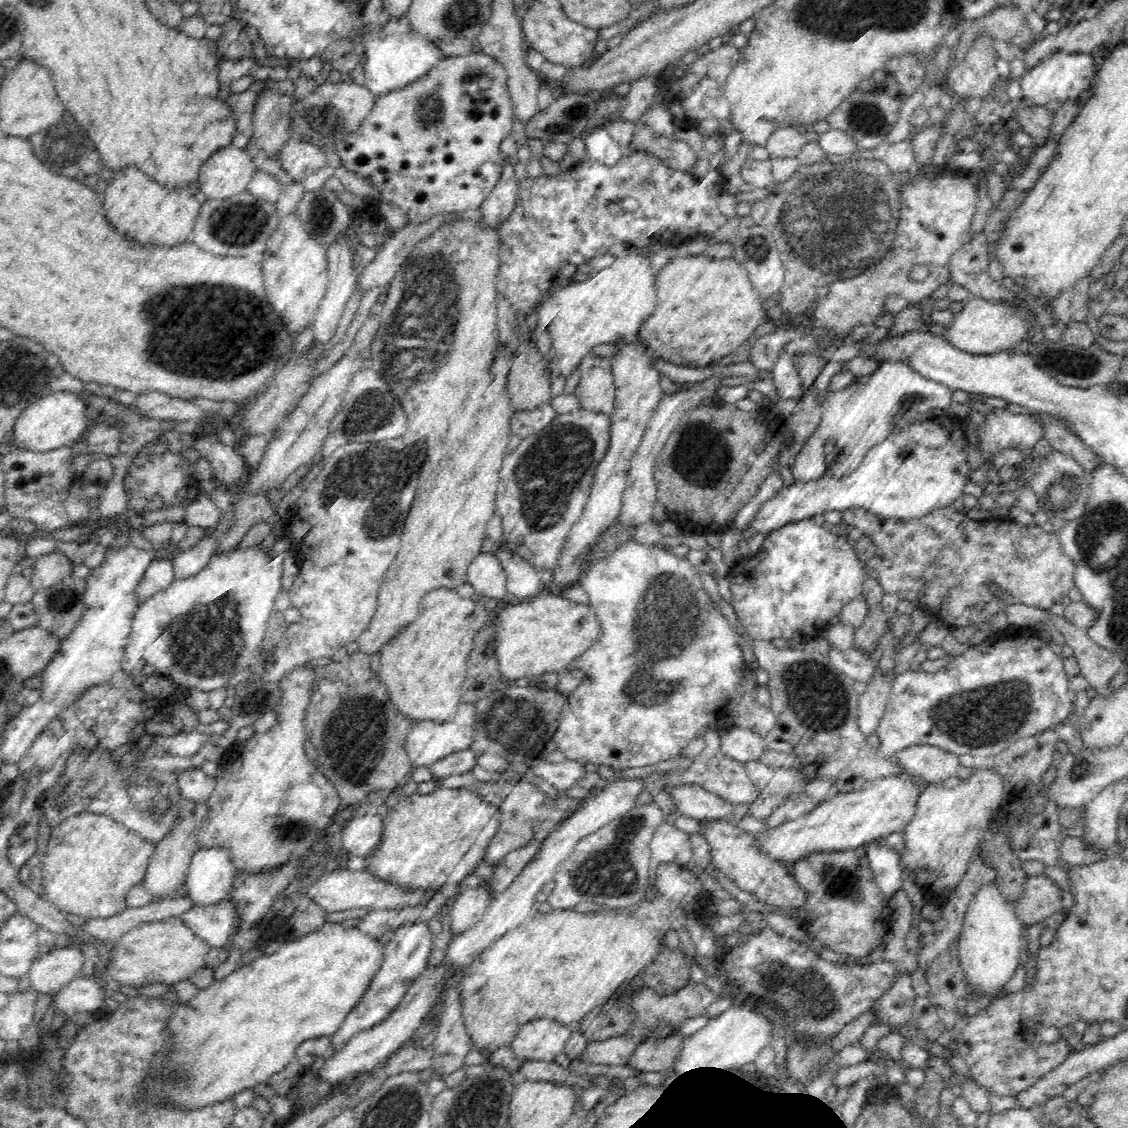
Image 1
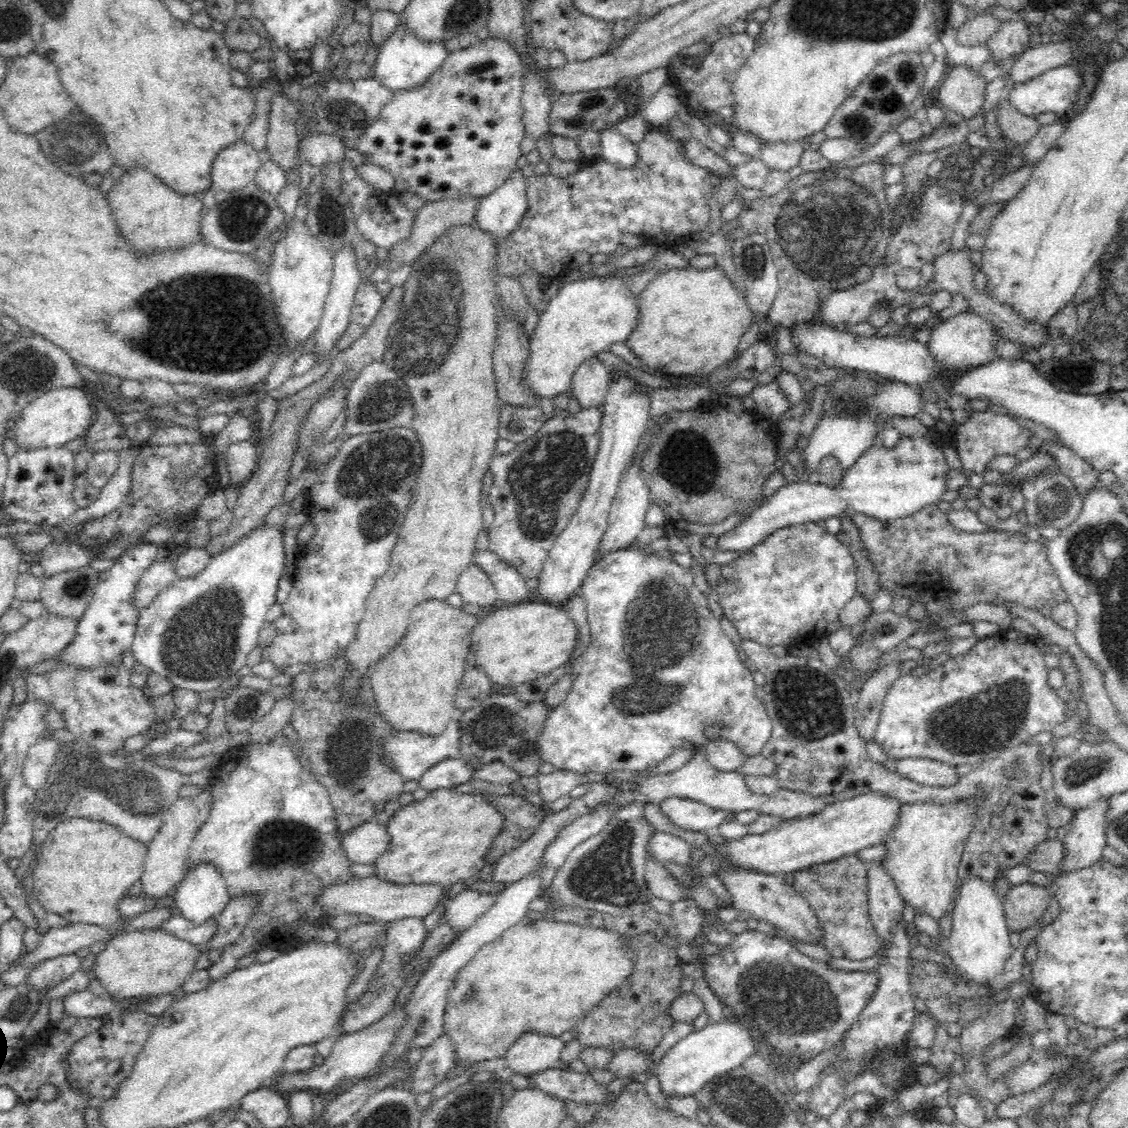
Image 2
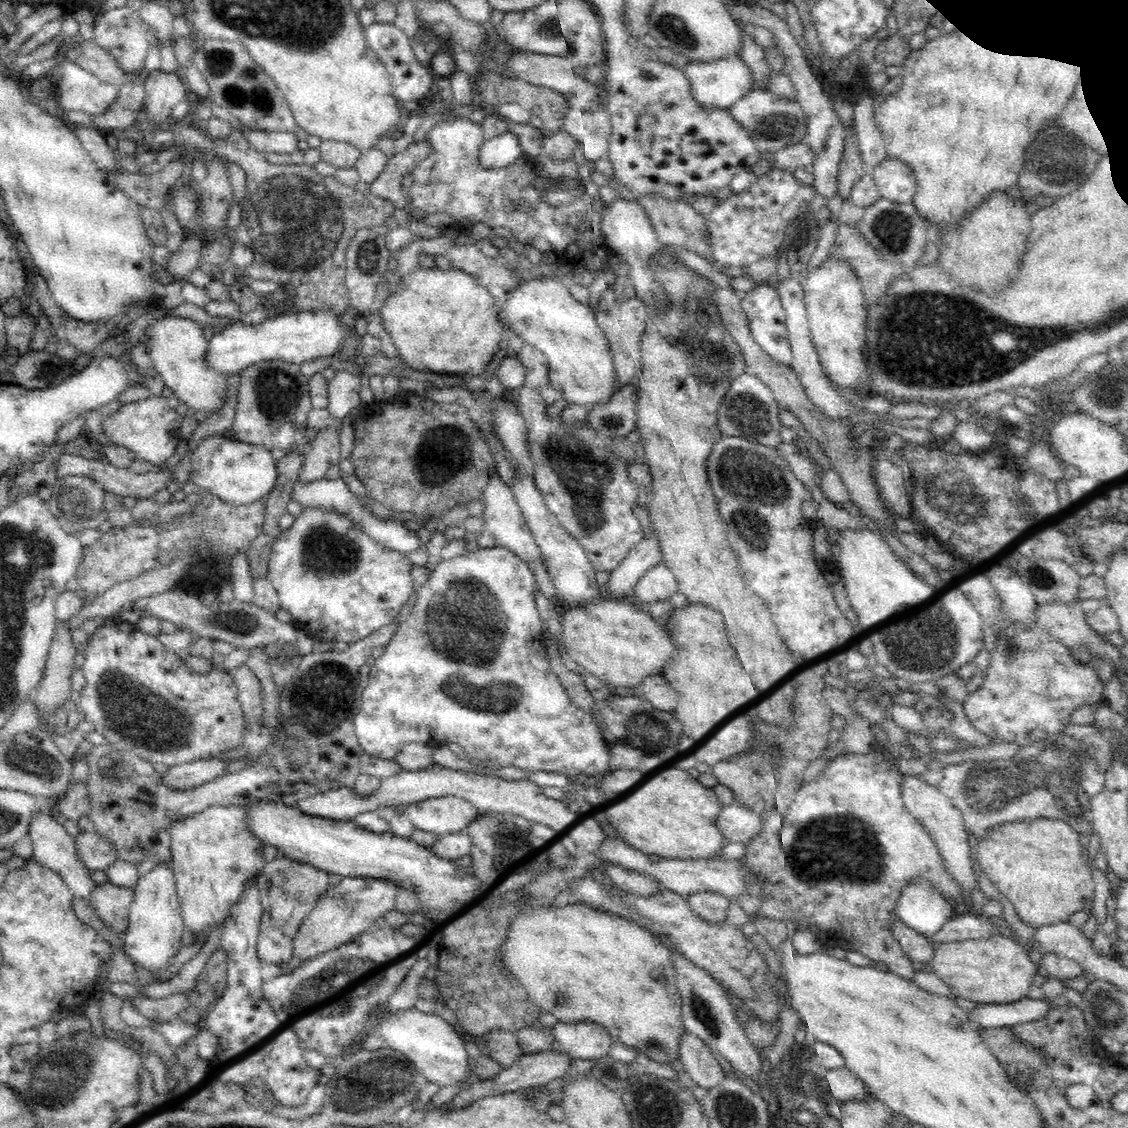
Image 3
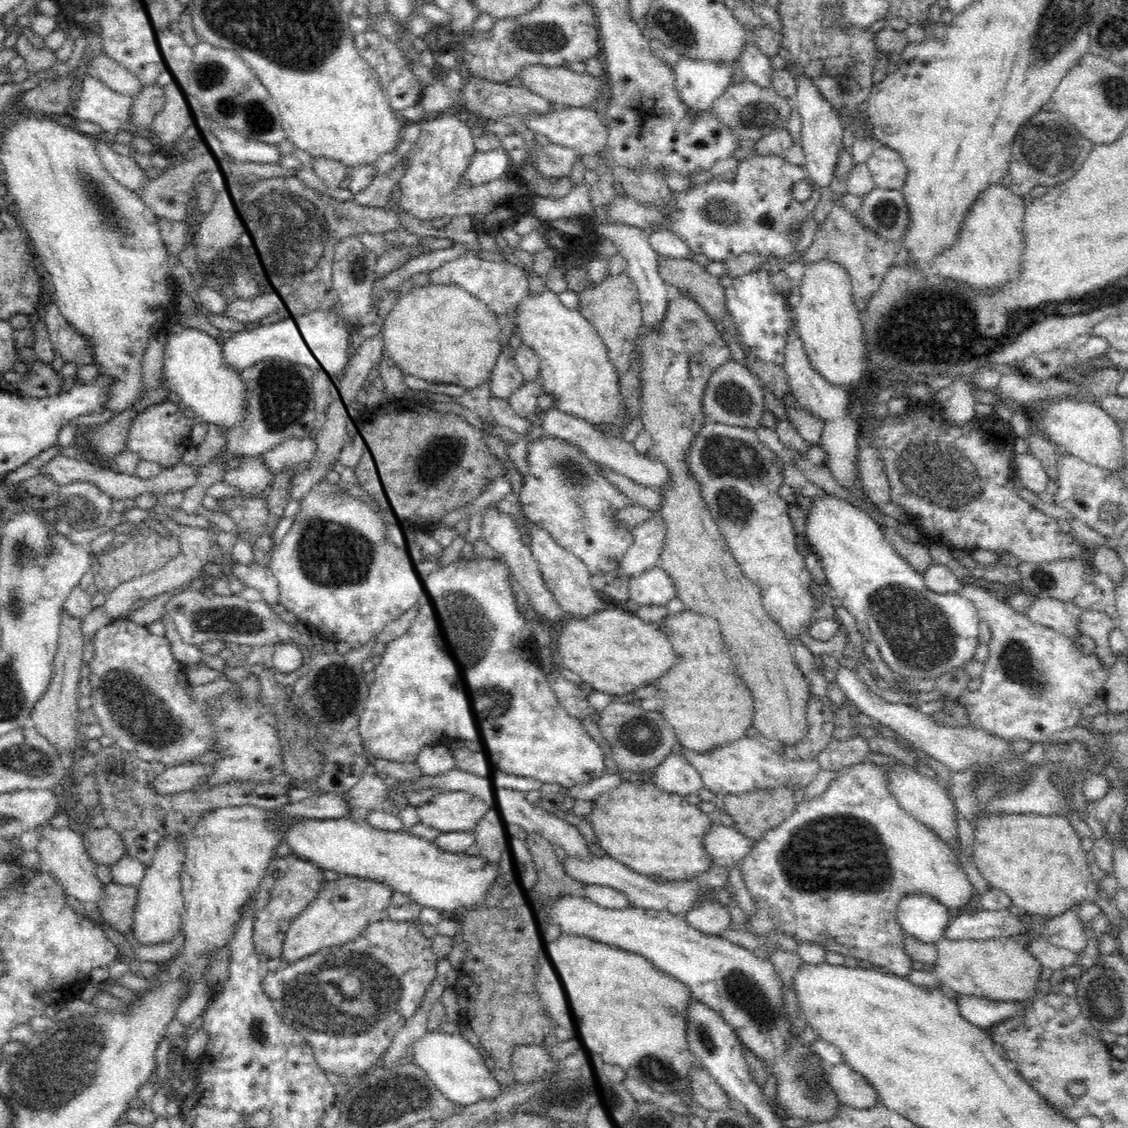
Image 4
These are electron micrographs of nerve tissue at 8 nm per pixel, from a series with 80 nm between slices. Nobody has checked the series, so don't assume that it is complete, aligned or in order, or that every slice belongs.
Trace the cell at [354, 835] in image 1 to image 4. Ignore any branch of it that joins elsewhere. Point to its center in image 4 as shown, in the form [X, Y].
[728, 847]

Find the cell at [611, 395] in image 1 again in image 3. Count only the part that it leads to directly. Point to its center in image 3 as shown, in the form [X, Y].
[536, 368]

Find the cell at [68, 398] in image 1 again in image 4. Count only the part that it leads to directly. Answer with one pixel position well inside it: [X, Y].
[1083, 429]

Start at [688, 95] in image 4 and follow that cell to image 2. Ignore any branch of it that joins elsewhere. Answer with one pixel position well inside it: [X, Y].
[404, 62]

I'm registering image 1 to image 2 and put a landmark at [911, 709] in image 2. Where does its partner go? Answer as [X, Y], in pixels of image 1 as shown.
[919, 702]

